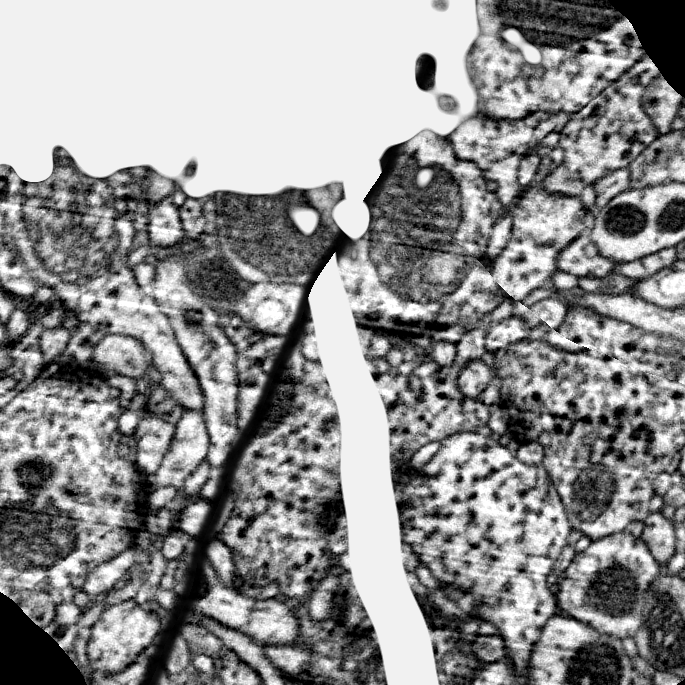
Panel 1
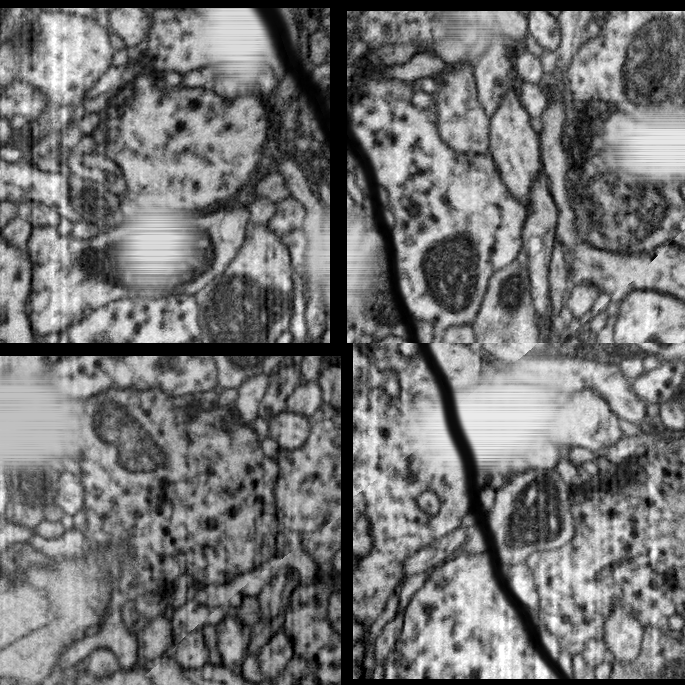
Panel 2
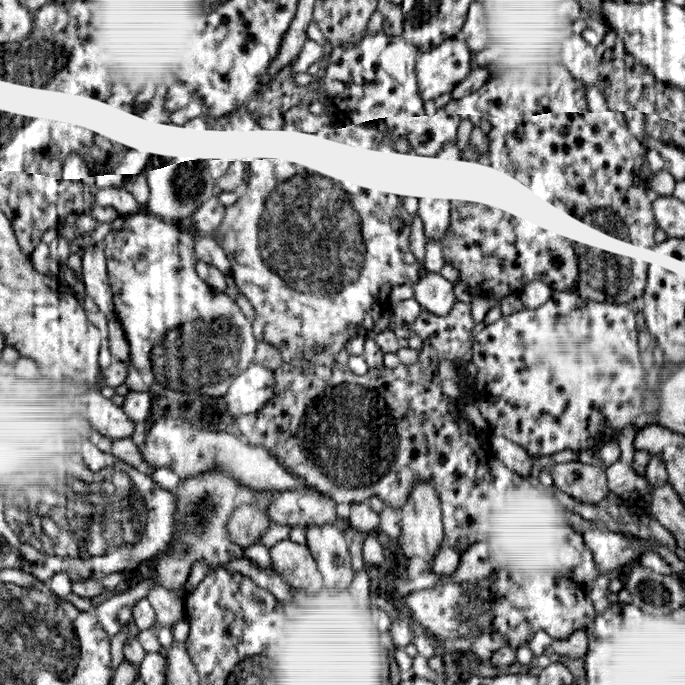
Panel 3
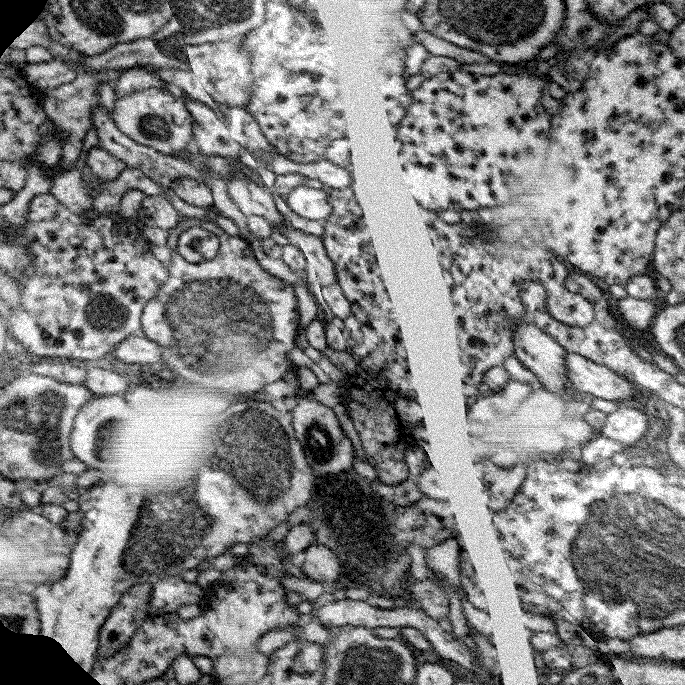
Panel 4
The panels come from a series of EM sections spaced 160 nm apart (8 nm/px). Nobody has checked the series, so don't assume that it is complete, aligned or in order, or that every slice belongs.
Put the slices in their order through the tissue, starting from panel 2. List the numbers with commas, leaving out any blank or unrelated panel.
2, 3, 1, 4

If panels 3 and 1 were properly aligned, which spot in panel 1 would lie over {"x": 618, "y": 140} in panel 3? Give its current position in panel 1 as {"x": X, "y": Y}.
{"x": 672, "y": 439}

